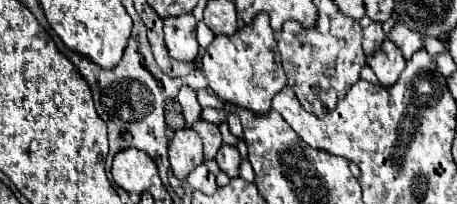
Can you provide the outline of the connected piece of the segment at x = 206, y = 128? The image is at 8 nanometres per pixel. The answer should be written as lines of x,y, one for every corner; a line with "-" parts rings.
197,120
193,126
191,126
203,140
203,146
205,146
205,158
215,158
217,150
221,148
223,140
221,140
221,132
215,124
211,122
205,122
205,120

